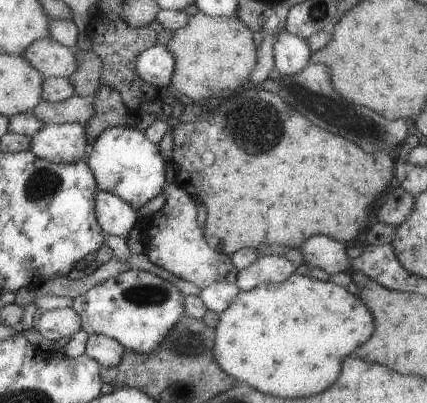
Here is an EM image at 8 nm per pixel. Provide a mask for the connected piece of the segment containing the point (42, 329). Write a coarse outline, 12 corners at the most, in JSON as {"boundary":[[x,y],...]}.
{"boundary":[[73,307],[43,313],[36,328],[57,341],[84,329]]}

